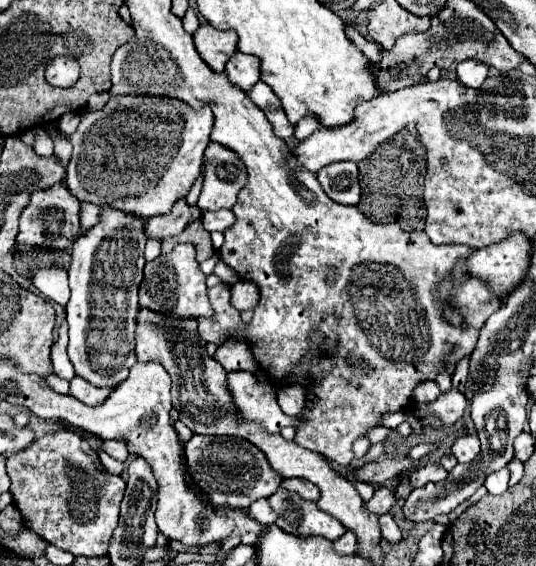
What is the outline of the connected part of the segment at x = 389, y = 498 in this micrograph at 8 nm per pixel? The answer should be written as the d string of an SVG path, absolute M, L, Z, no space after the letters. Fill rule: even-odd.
M379 488L379 490L375 490L373 498L363 504L363 508L369 510L369 512L373 512L373 514L377 514L377 516L381 516L381 514L389 512L395 502L397 502L397 498L395 498L395 492L393 490Z

